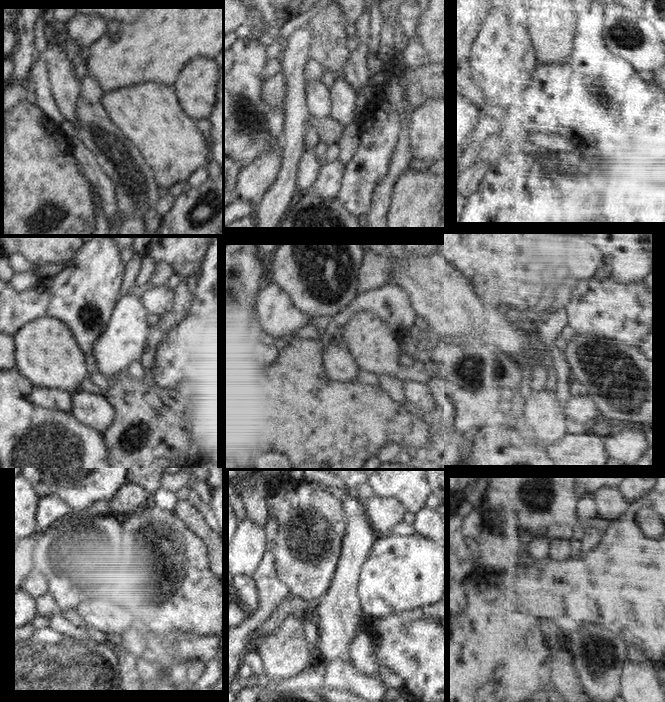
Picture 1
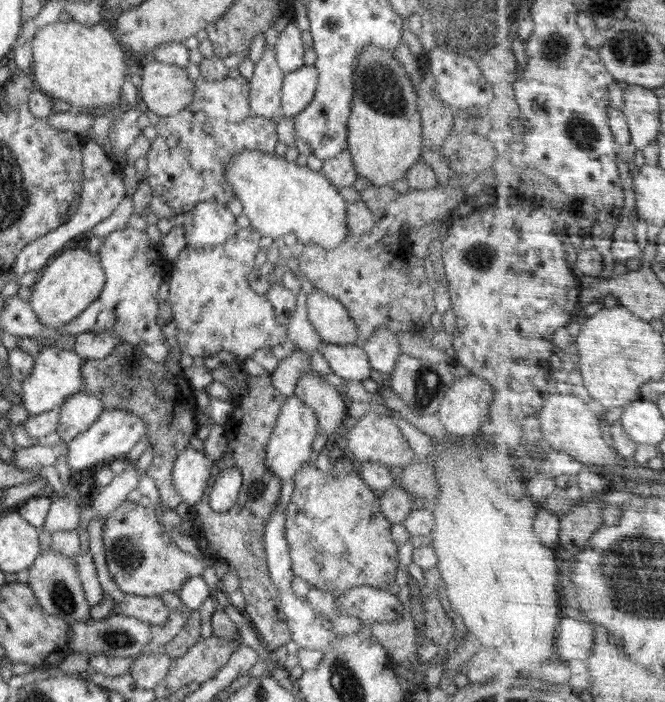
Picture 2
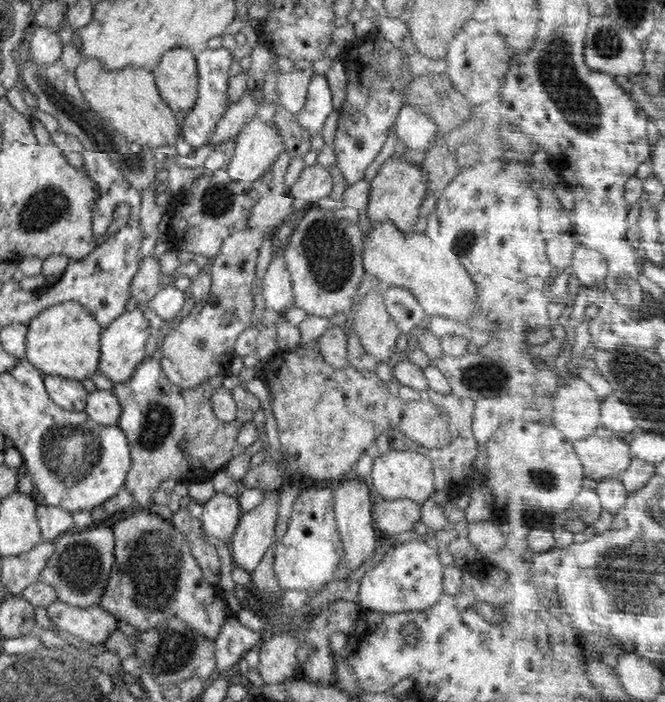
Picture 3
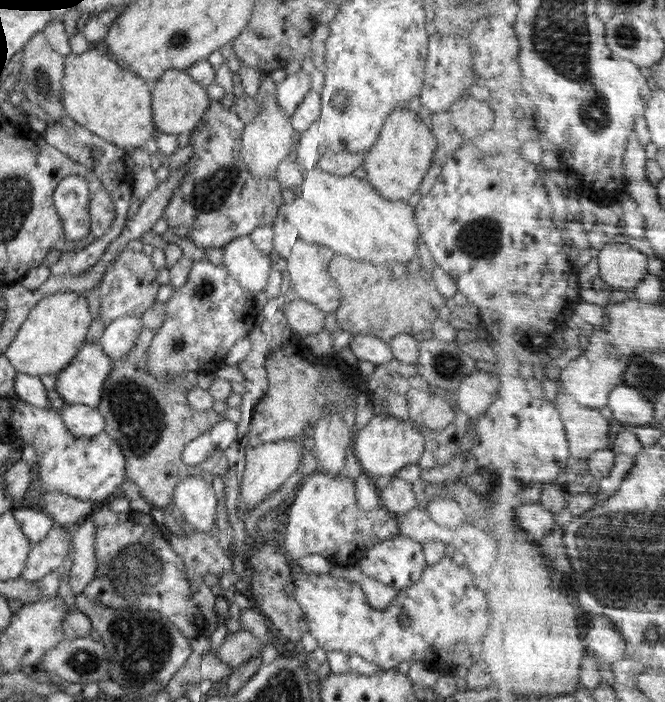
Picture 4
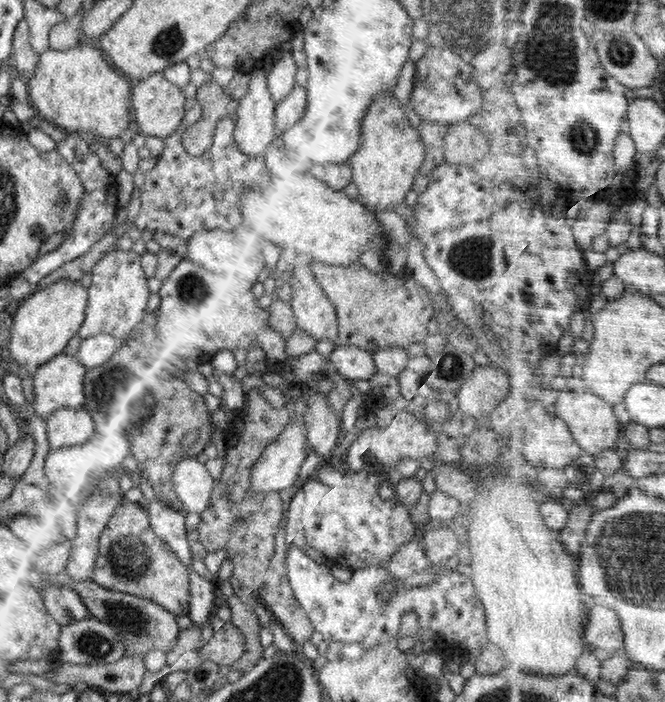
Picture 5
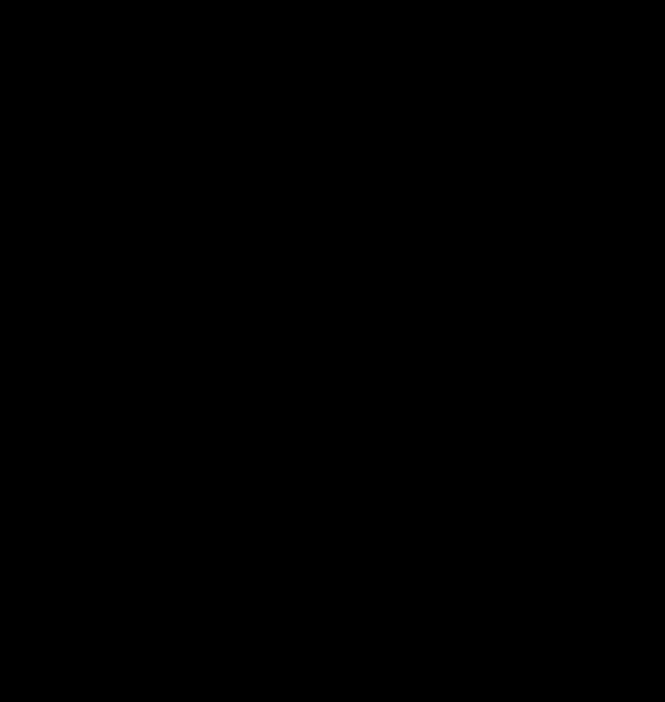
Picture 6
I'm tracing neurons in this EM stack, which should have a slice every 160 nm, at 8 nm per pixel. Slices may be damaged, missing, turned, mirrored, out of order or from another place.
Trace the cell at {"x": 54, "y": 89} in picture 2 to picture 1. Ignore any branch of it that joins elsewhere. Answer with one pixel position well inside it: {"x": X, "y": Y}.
{"x": 149, "y": 114}

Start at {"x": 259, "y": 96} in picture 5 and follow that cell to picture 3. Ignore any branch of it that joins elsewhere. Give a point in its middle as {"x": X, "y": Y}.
{"x": 258, "y": 145}

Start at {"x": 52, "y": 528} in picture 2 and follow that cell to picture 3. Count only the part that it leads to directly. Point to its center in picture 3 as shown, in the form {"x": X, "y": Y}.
{"x": 19, "y": 572}

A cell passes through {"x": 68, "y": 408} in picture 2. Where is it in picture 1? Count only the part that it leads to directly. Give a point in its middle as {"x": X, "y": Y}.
{"x": 93, "y": 411}

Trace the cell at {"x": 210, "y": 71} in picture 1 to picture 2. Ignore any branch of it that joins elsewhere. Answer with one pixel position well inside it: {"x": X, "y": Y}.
{"x": 165, "y": 89}

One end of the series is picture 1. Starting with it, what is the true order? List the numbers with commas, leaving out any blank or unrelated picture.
1, 3, 4, 5, 2

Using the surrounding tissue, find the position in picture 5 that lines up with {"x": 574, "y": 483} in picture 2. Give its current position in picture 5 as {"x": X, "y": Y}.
{"x": 587, "y": 467}

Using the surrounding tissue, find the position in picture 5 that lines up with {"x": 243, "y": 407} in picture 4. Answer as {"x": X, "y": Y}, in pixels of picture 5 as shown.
{"x": 241, "y": 396}

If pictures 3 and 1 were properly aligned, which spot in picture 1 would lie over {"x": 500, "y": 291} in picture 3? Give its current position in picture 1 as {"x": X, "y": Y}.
{"x": 474, "y": 283}

